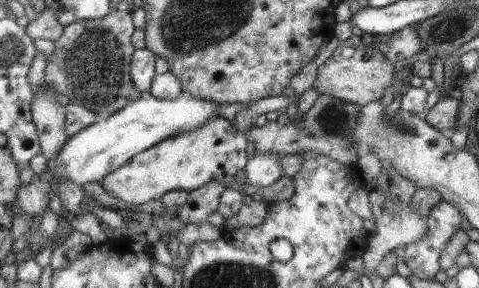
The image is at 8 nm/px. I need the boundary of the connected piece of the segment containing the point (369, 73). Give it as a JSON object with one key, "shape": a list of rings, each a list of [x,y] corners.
{"shape":[[[352,35],[346,43],[339,43],[332,56],[319,65],[312,87],[318,95],[326,95],[345,103],[362,106],[370,101],[379,100],[387,87],[390,86],[392,89],[395,71],[393,64],[389,63],[382,53],[369,44],[361,42],[360,37]]]}

